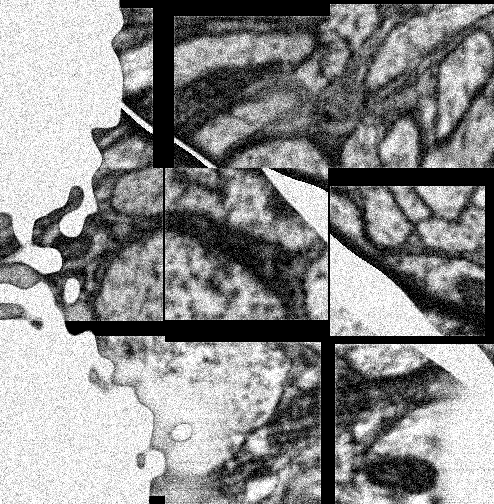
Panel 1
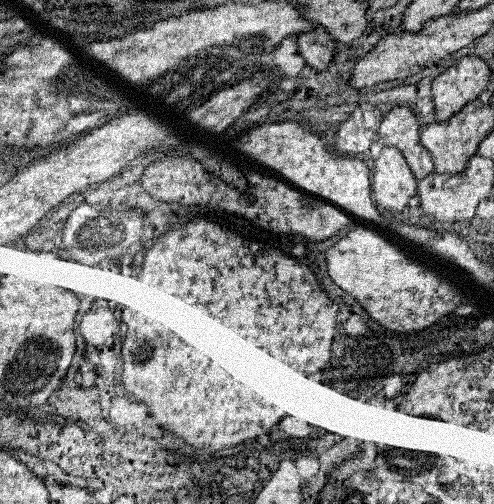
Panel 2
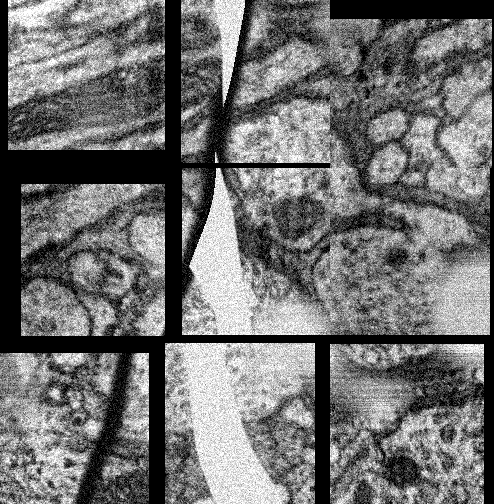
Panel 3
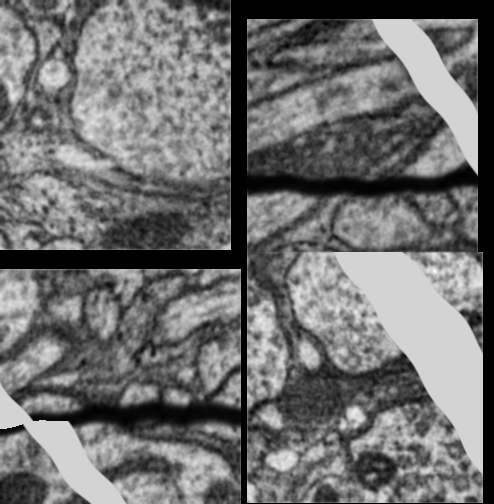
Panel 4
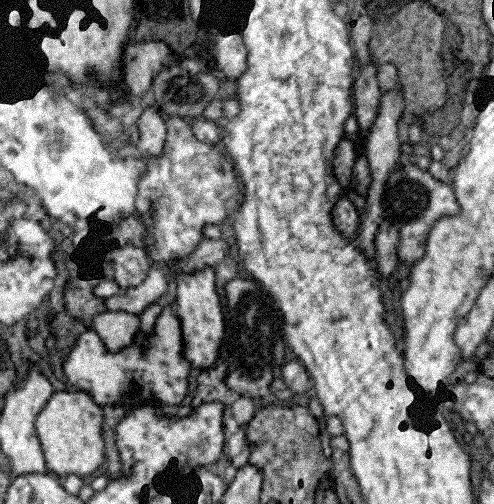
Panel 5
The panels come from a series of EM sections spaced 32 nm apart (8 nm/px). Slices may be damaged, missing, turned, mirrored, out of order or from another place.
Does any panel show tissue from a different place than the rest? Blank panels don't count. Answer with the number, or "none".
5

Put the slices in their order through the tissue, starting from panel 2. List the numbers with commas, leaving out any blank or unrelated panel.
2, 1, 4, 3

